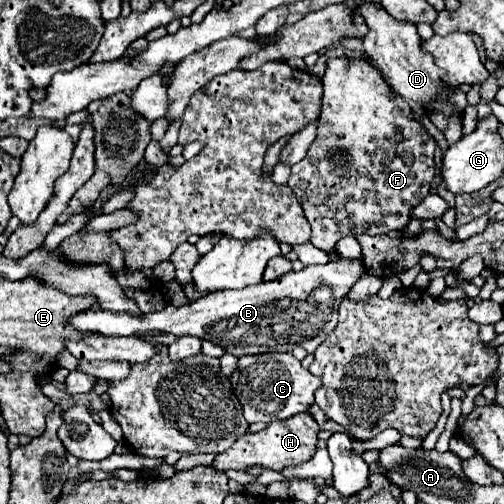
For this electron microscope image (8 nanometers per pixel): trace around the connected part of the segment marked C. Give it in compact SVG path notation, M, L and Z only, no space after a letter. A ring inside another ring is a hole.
M257 354L239 358L239 368L231 374L231 386L243 406L243 416L251 422L271 424L275 420L287 420L295 414L307 412L313 404L313 394L321 386L321 380L309 374L291 354Z

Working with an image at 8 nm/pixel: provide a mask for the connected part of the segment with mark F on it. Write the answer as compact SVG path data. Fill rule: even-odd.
M331 58L327 62L323 90L317 136L311 142L307 156L291 168L287 186L295 192L305 218L311 224L311 244L331 254L335 244L345 236L357 236L363 232L371 236L387 234L391 230L403 230L409 224L411 208L421 204L435 178L433 152L437 144L423 132L417 120L409 118L411 106L403 98L389 98L389 88L383 76L363 58Z

